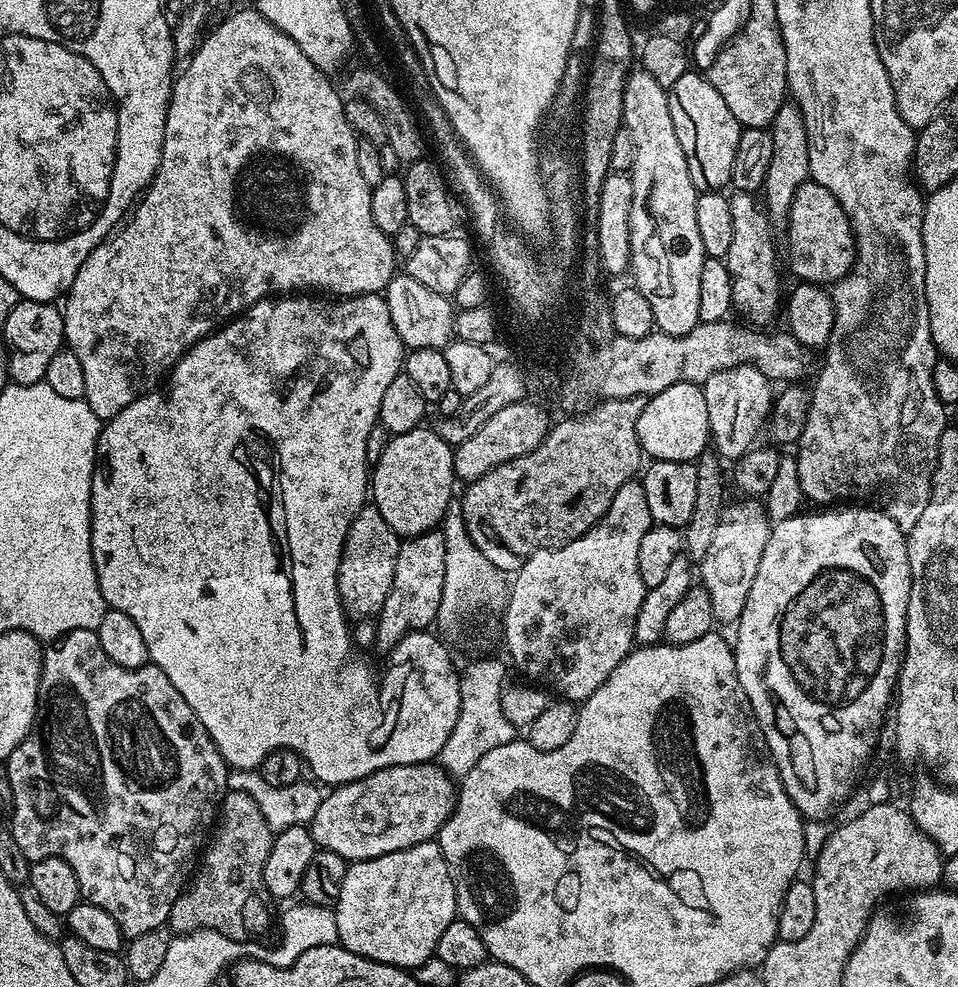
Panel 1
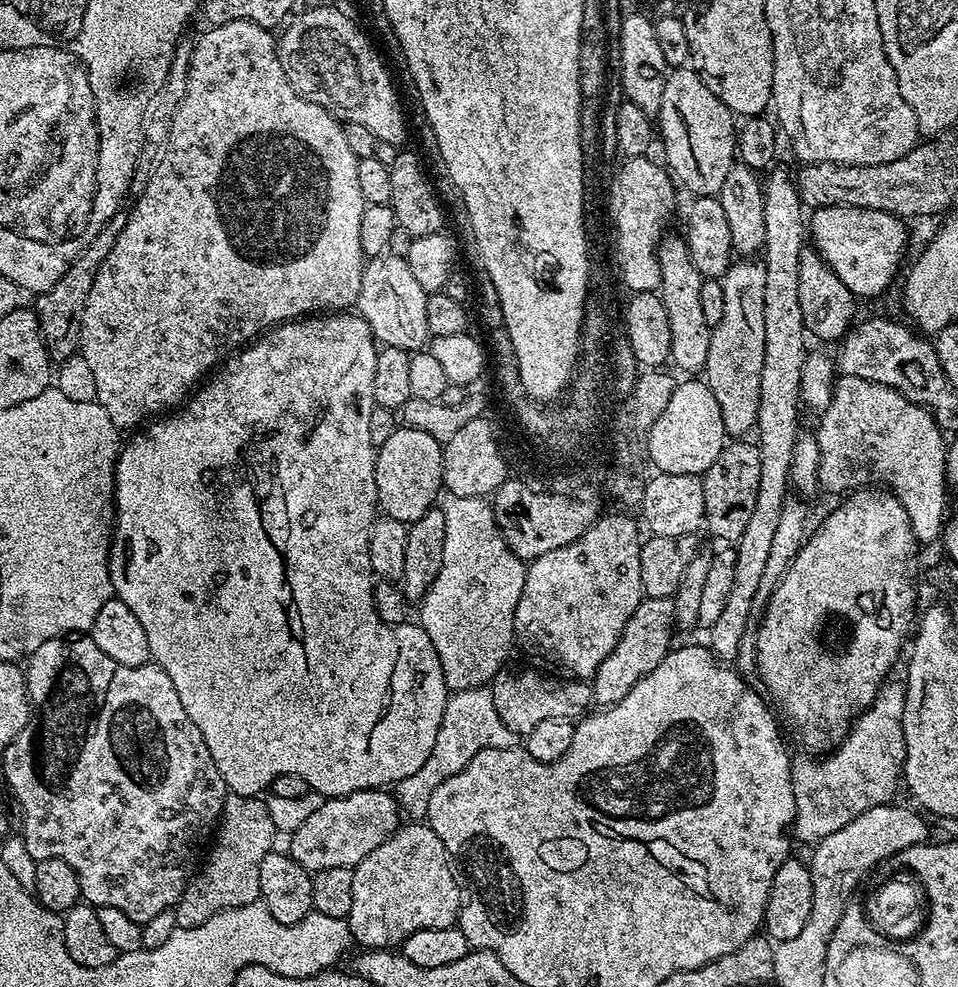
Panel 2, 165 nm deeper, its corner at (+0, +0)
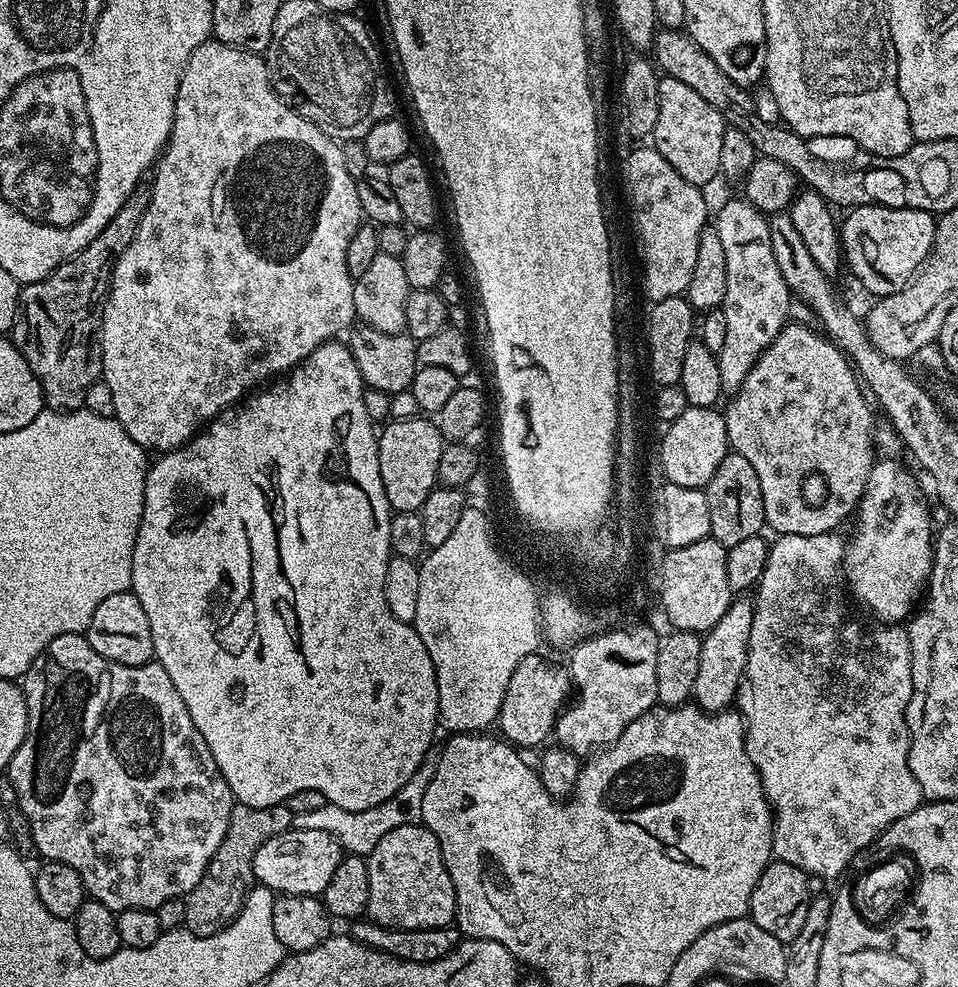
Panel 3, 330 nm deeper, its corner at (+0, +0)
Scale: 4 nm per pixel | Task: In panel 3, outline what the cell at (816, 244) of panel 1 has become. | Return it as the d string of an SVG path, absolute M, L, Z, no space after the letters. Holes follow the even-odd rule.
M863 204L861 208L851 209L845 216L848 217L839 225L842 260L872 298L889 296L905 288L912 281L912 277L923 268L924 261L932 252L937 222L933 213L913 208L887 208L881 204Z

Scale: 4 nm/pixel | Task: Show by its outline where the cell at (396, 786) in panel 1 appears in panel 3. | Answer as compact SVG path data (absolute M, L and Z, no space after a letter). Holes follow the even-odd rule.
M291 827L287 832L270 838L270 842L262 842L262 846L258 846L252 875L259 887L268 888L273 894L319 897L326 890L326 882L330 882L334 870L338 870L341 858L340 843L330 834L322 830Z

